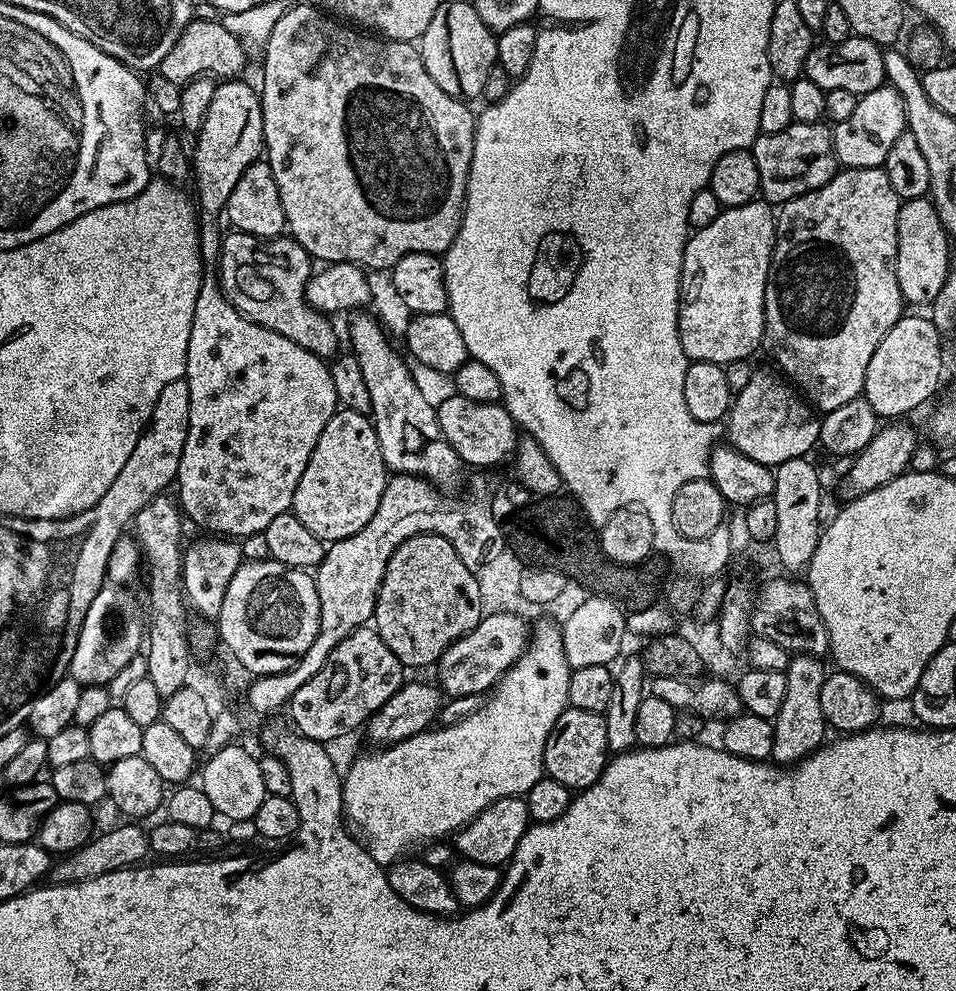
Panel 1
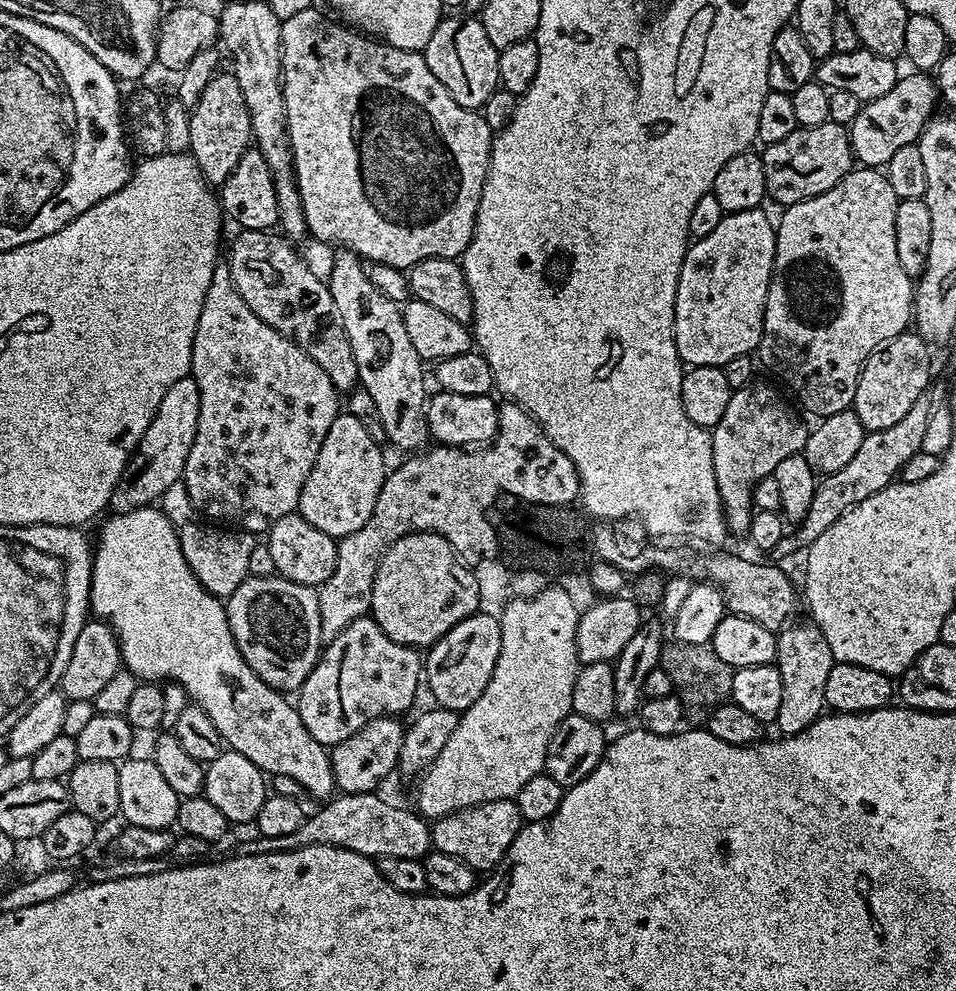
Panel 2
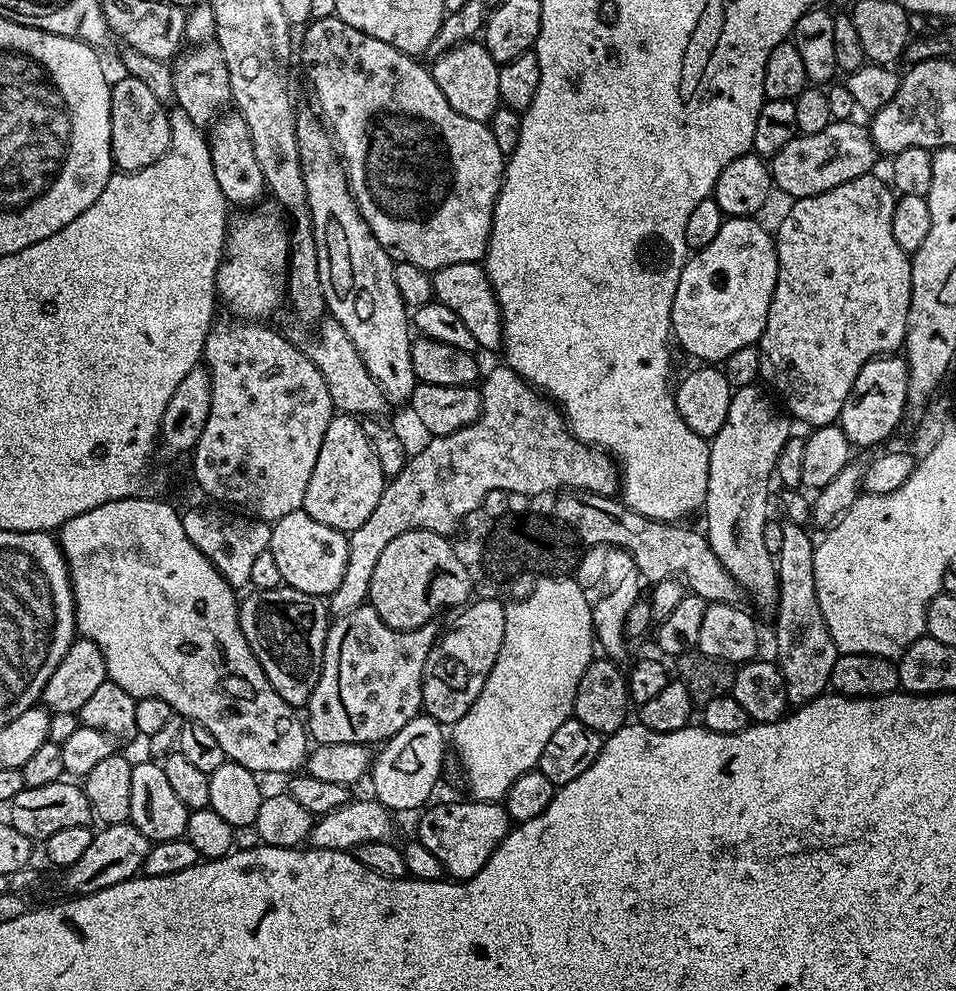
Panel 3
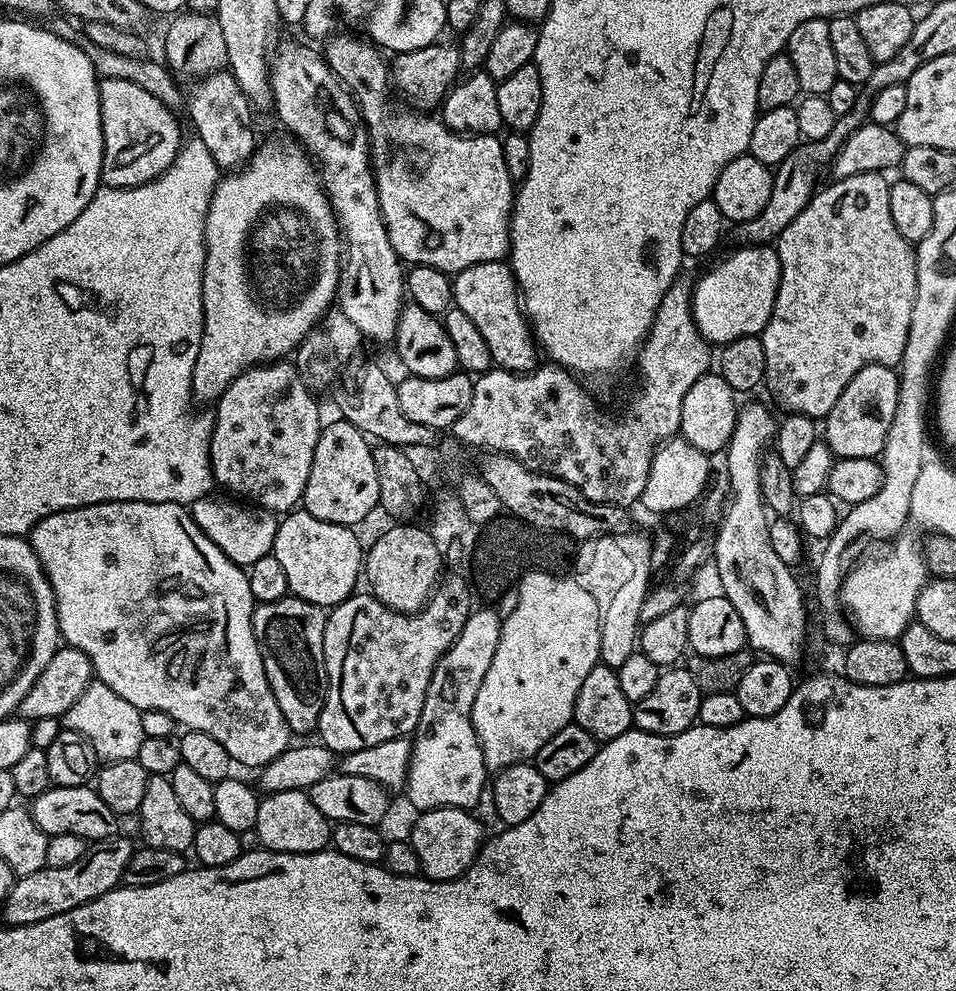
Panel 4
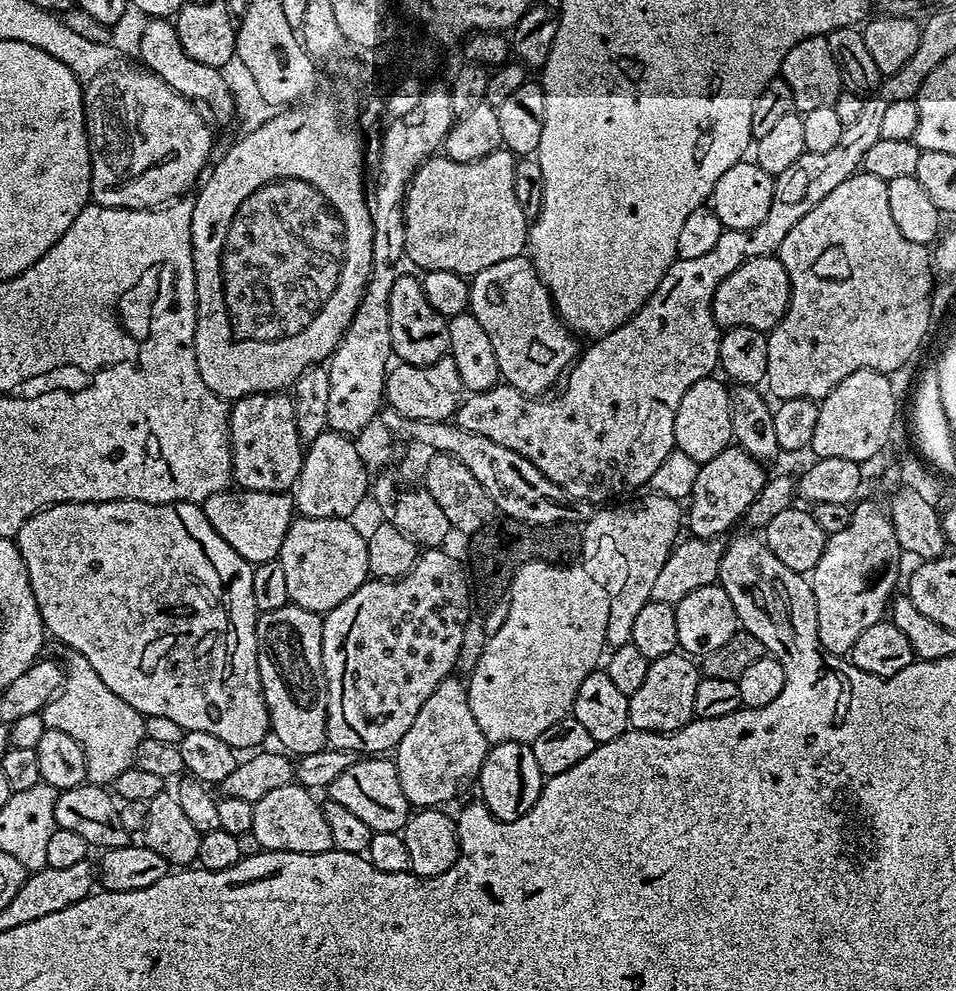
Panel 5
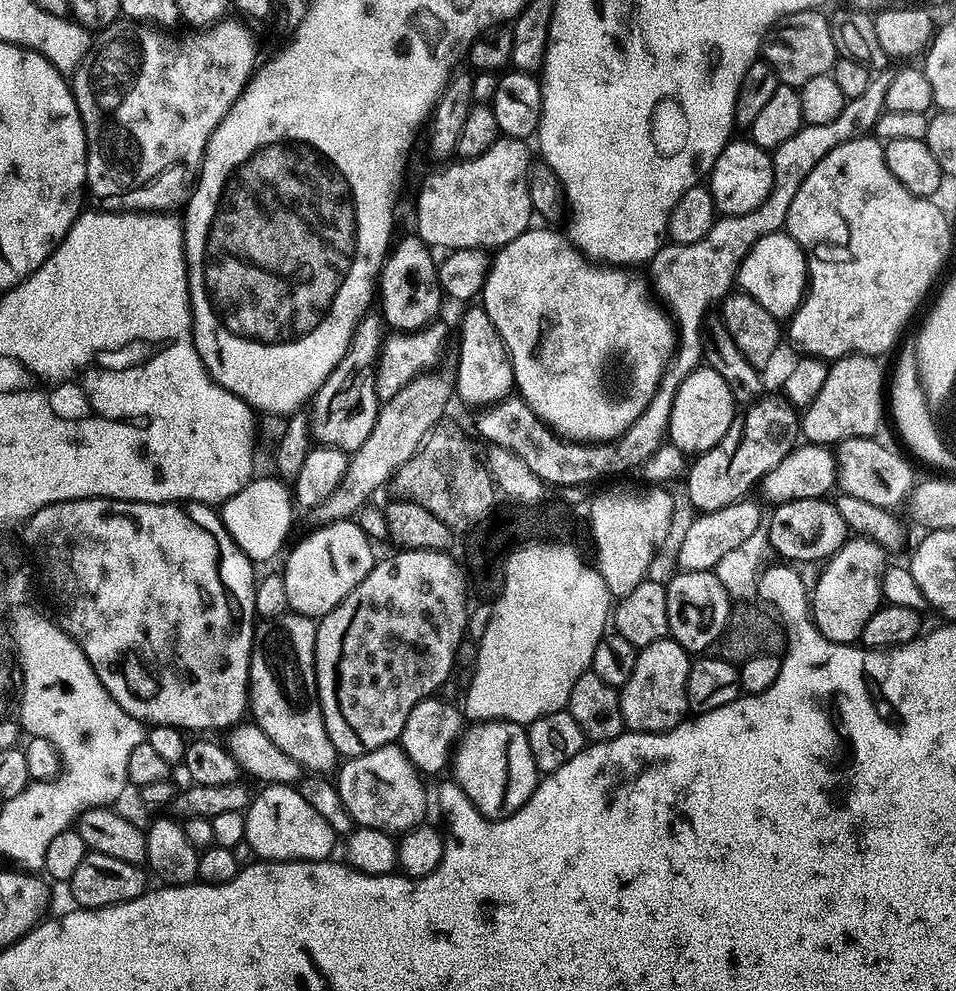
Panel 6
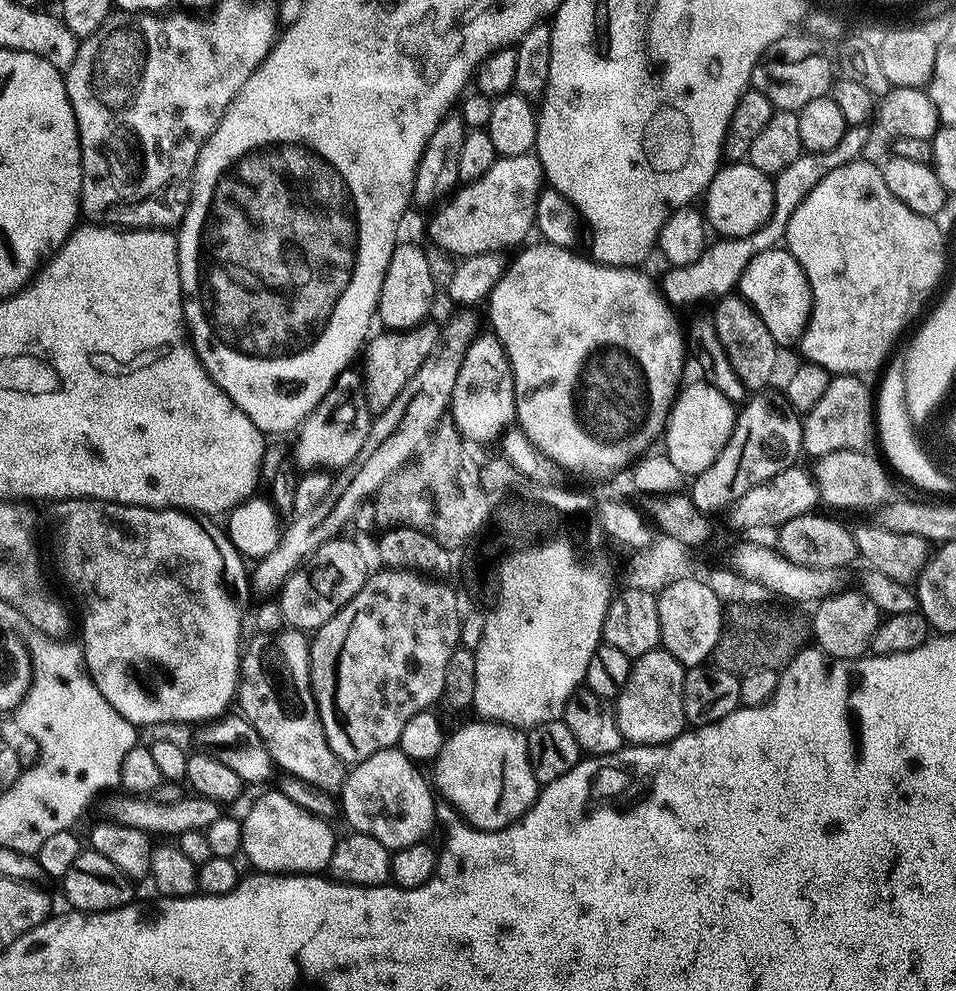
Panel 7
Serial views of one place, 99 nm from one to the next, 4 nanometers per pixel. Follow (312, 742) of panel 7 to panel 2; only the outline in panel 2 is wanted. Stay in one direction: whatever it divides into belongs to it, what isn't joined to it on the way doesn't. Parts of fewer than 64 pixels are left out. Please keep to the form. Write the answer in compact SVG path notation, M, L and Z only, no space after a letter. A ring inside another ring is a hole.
M275 574L268 577L254 577L249 575L247 580L242 582L242 586L238 586L238 590L234 590L232 596L227 597L226 607L228 609L228 621L230 622L230 630L236 639L238 650L242 654L242 658L250 666L250 670L254 670L254 674L258 674L258 678L262 678L272 688L279 690L284 694L292 694L302 687L306 682L306 678L310 674L310 670L314 670L317 660L320 658L322 651L322 641L320 639L320 611L318 610L318 592L315 588L307 588L305 584L298 582L290 582L285 580L283 576Z

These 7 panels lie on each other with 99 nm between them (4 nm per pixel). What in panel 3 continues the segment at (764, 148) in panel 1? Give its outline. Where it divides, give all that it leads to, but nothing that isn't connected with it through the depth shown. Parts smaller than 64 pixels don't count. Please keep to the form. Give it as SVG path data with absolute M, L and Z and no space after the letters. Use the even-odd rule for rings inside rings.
M855 119L833 120L826 130L818 134L797 134L778 154L770 157L772 182L791 198L817 196L826 190L834 190L859 176L867 176L873 171L878 151L872 141L871 131Z

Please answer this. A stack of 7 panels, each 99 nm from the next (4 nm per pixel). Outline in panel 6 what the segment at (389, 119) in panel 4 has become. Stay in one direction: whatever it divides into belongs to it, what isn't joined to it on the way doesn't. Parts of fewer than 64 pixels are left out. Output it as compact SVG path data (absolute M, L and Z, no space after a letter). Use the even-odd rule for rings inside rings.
M501 136L494 142L494 146L490 146L490 150L486 150L486 154L475 156L473 160L449 163L444 166L449 168L430 173L420 188L420 197L415 197L414 200L415 235L429 248L446 248L449 253L468 249L485 250L484 248L502 250L506 245L512 244L514 238L525 235L534 220L528 189L528 146L523 140Z

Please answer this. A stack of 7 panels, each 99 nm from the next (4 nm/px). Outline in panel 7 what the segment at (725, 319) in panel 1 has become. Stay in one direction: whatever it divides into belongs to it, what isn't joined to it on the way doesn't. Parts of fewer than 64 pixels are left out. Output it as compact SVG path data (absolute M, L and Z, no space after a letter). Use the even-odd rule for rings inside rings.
M775 246L759 252L746 266L738 292L752 305L762 322L766 322L772 329L772 337L777 346L799 345L801 337L808 329L808 320L812 317L812 291L802 266L789 252L783 247Z

